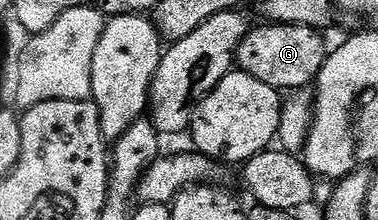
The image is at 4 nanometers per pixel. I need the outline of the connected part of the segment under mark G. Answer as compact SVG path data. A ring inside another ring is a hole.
M270 23L260 26L254 26L243 37L235 56L236 66L263 81L263 85L271 85L282 93L297 93L305 89L308 83L309 86L316 84L317 74L325 64L326 36L307 25Z

